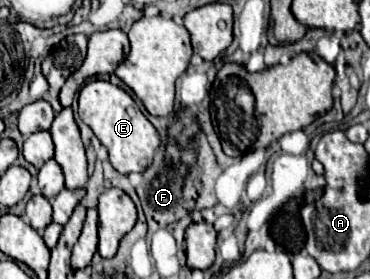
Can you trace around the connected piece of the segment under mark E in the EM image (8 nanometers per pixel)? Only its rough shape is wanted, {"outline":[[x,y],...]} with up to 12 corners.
{"outline":[[88,82],[78,116],[120,174],[144,172],[160,146],[134,98]]}

